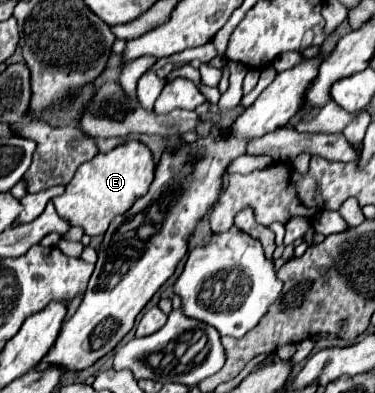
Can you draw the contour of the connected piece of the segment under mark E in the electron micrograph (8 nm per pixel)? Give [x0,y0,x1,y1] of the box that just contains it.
[53,140,155,236]

